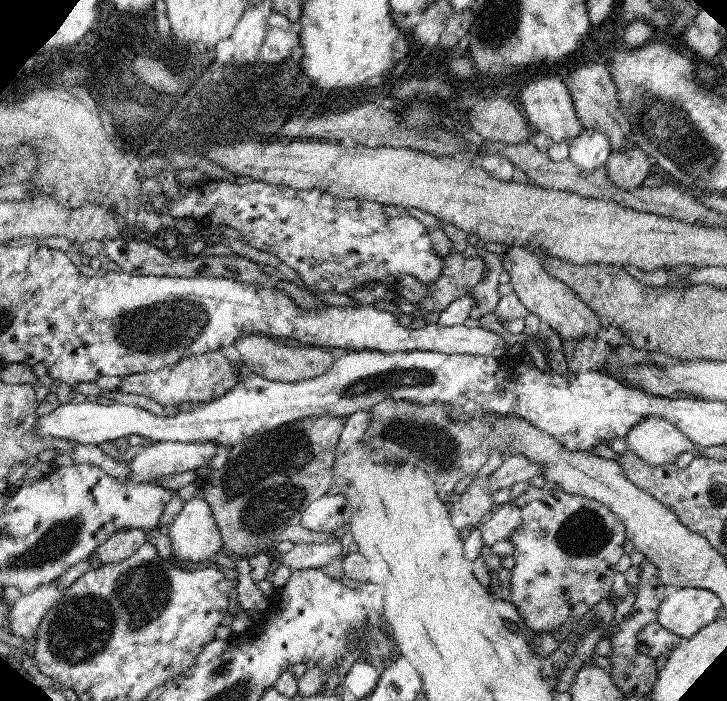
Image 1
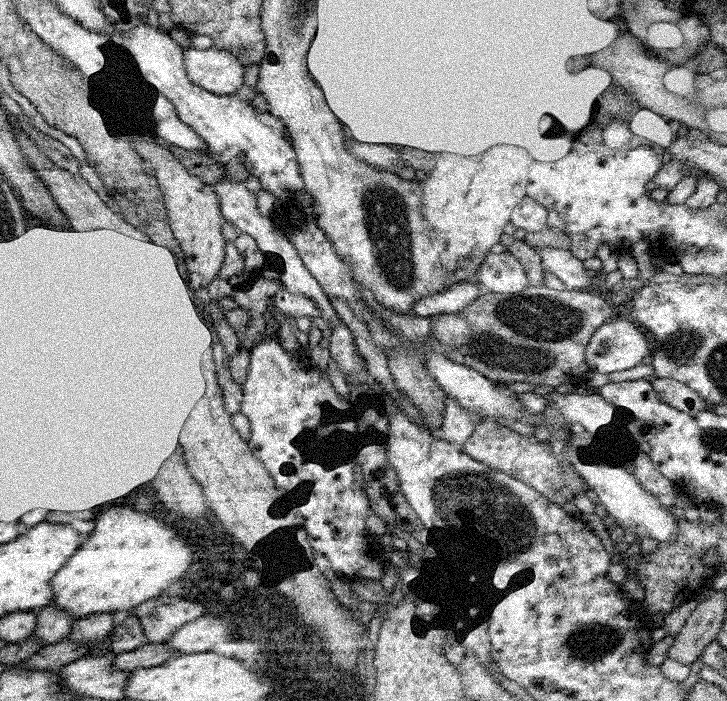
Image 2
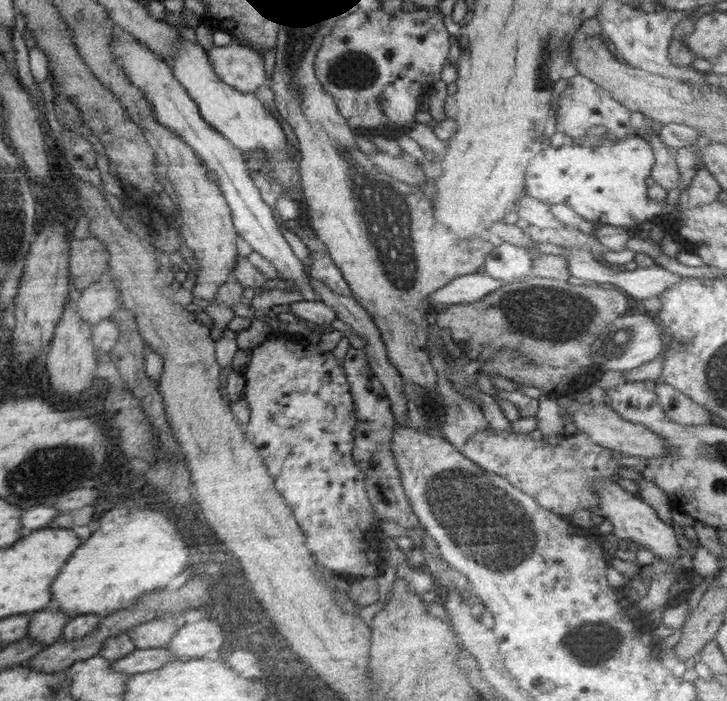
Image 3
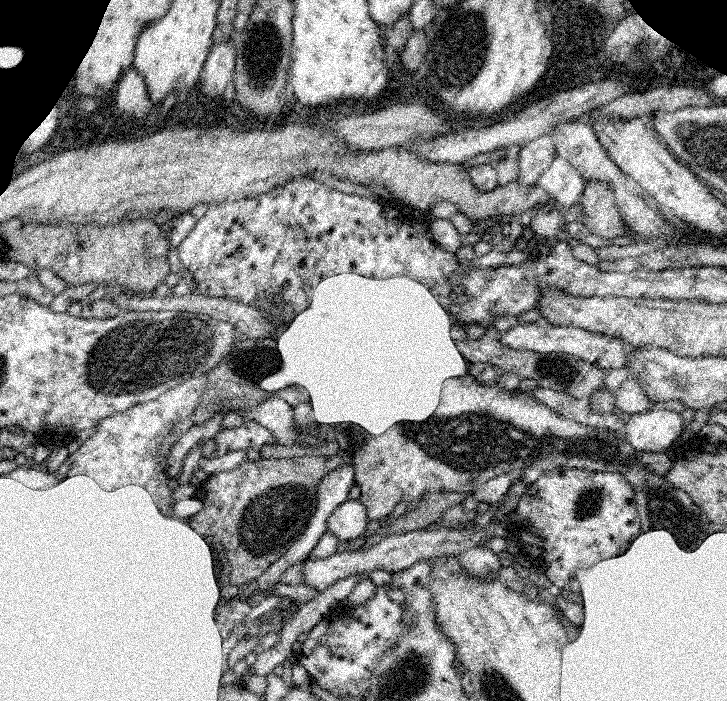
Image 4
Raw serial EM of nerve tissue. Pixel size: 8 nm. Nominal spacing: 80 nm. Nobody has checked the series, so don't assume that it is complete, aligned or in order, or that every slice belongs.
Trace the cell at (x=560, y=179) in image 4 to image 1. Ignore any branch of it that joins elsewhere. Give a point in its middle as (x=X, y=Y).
(x=588, y=150)

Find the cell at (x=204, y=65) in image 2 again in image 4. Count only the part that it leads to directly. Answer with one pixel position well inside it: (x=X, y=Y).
(x=654, y=431)

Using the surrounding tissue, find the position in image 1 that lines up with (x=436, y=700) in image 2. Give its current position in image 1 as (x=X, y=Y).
(x=57, y=172)

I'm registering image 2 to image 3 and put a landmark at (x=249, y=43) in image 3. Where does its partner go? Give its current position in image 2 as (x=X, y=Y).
(x=232, y=45)

